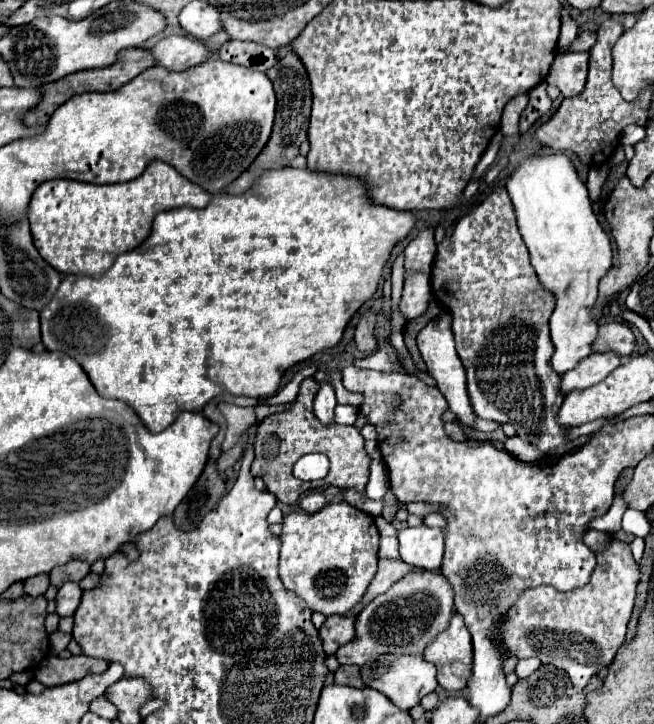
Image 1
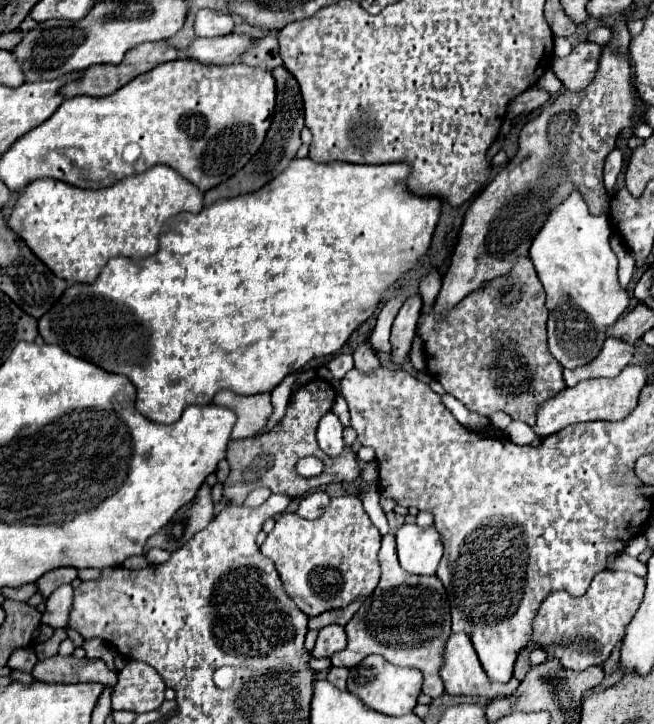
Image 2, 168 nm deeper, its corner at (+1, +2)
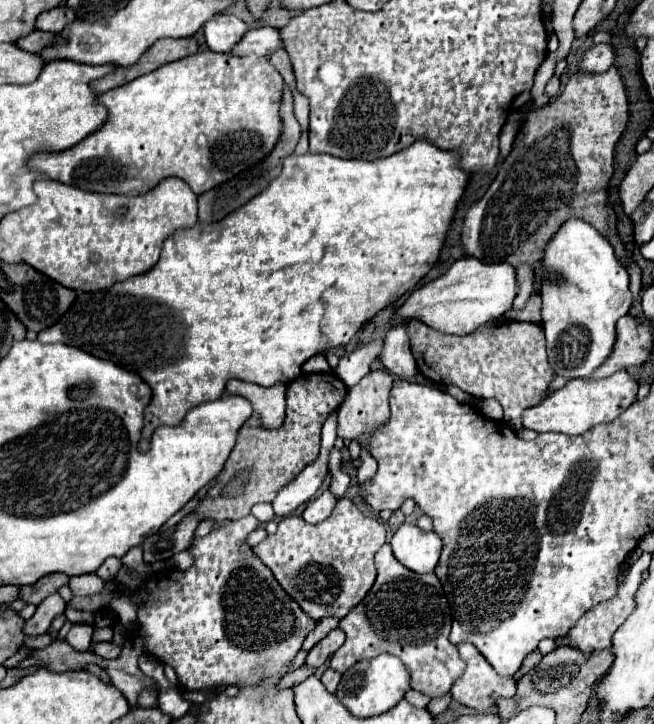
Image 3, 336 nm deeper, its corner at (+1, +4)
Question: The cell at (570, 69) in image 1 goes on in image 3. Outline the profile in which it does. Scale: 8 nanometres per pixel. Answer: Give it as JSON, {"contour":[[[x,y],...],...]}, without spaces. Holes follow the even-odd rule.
{"contour":[[[597,44],[589,52],[585,52],[583,64],[579,66],[583,72],[605,72],[613,66],[615,54],[611,44]]]}

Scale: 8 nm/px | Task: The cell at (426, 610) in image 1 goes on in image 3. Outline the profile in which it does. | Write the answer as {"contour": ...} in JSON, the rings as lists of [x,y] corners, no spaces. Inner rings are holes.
{"contour":[[[385,544],[375,554],[377,580],[367,596],[343,618],[339,628],[345,632],[345,644],[331,656],[331,670],[347,672],[355,662],[379,654],[397,656],[411,674],[411,688],[431,698],[443,696],[463,674],[465,662],[449,642],[451,612],[439,578],[435,574],[415,574],[407,570]]]}

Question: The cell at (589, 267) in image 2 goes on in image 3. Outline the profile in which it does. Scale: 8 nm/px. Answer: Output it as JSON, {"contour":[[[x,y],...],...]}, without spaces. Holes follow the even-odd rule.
{"contour":[[[571,218],[545,248],[547,278],[543,296],[543,330],[553,372],[563,378],[589,378],[613,352],[615,324],[633,304],[629,272],[617,262],[613,246],[591,224]]]}

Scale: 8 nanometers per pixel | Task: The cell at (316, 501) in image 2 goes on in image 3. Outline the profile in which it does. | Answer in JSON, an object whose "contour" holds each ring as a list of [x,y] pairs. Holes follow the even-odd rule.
{"contour":[[[325,490],[315,500],[311,500],[307,504],[307,508],[303,510],[301,516],[309,524],[319,524],[319,522],[323,522],[331,514],[333,508],[335,508],[335,498],[333,498],[333,494],[329,490]]]}

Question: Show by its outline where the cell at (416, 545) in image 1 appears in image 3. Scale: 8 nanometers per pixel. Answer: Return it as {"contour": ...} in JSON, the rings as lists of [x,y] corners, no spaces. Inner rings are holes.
{"contour":[[[401,524],[389,544],[395,558],[417,574],[433,572],[439,562],[441,538],[435,532],[423,532],[415,524]]]}

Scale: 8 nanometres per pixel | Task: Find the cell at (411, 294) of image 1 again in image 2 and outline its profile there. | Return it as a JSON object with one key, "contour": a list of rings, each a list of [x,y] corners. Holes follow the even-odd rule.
{"contour":[[[413,294],[407,298],[407,302],[403,304],[403,308],[399,310],[393,328],[391,328],[391,346],[393,346],[393,362],[401,364],[407,360],[409,350],[411,350],[411,340],[415,336],[417,330],[417,320],[421,314],[421,296]]]}

